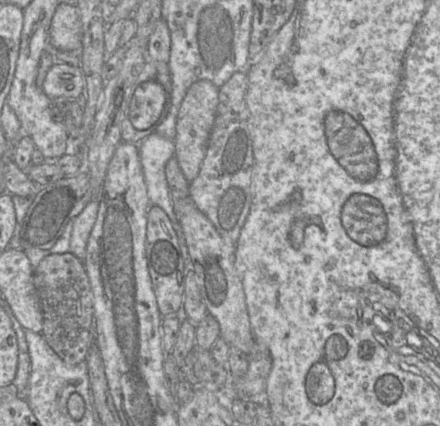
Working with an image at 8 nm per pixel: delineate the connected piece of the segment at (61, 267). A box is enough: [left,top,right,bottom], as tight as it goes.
[34,252,94,364]

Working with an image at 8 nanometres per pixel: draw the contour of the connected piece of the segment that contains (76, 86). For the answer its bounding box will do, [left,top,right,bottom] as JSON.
[42,63,85,100]

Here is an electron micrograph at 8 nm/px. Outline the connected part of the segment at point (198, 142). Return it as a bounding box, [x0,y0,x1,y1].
[175,79,219,183]

